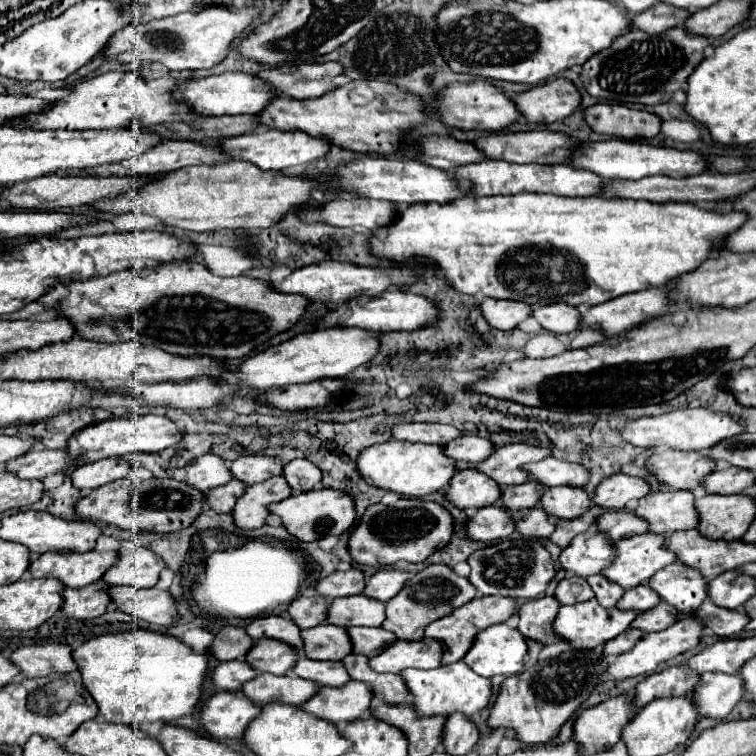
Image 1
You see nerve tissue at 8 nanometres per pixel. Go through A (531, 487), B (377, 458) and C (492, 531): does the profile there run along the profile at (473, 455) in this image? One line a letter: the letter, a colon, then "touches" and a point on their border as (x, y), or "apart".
A: apart
B: touches (449, 455)
C: apart

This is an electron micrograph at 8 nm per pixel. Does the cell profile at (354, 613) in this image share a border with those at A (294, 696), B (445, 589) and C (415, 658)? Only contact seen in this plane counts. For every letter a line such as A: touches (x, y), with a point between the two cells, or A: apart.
A: apart
B: touches (385, 614)
C: apart

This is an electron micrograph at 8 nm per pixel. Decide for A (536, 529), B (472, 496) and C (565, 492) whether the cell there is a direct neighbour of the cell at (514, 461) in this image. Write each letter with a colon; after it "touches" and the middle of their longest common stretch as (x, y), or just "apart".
A: apart
B: touches (483, 473)
C: apart

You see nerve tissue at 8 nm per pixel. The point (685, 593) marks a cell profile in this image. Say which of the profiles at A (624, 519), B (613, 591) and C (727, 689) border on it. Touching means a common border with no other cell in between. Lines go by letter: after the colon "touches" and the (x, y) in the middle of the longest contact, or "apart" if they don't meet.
A: apart
B: apart
C: apart

